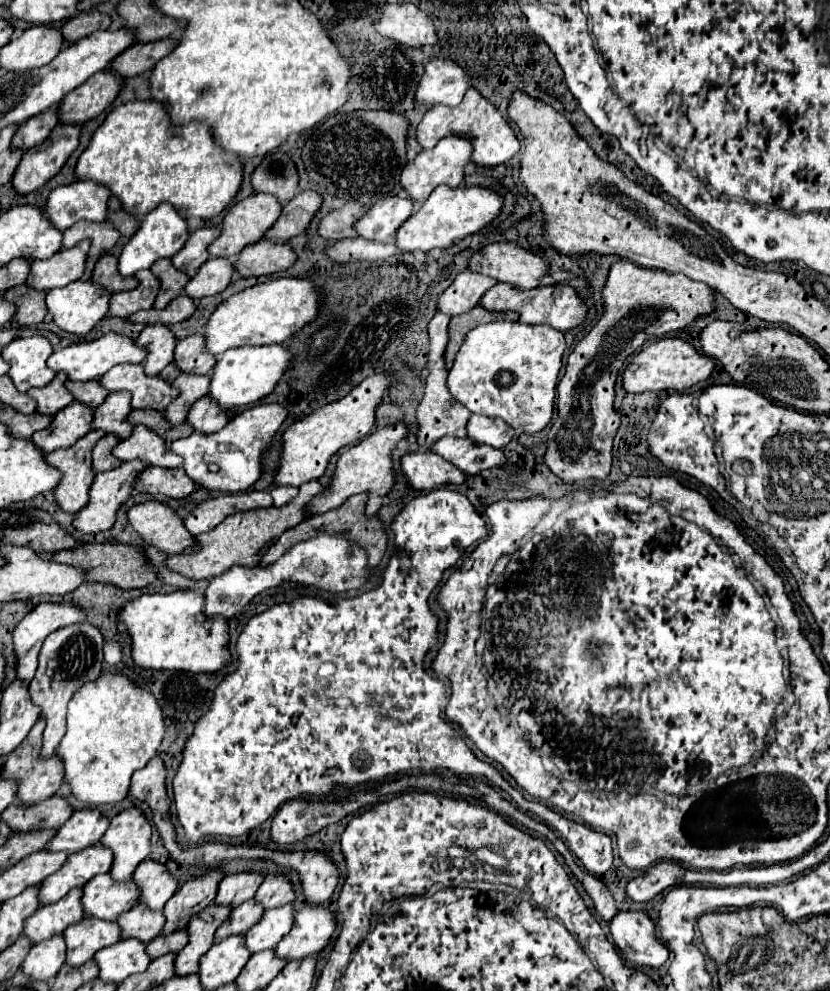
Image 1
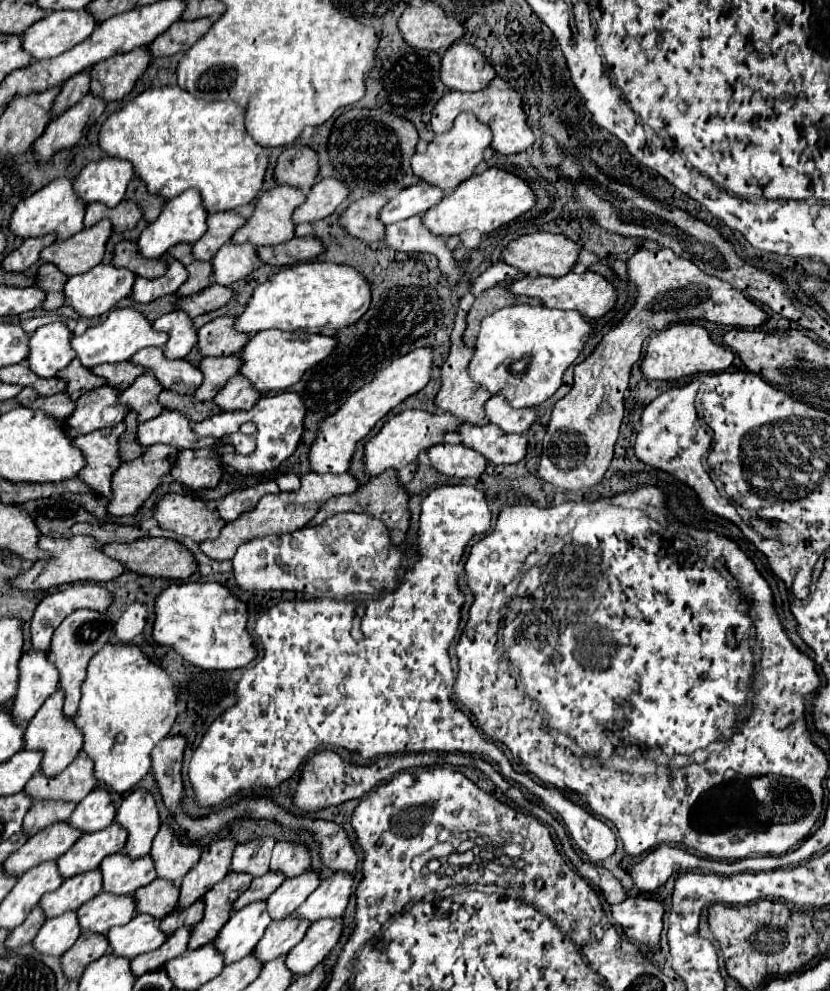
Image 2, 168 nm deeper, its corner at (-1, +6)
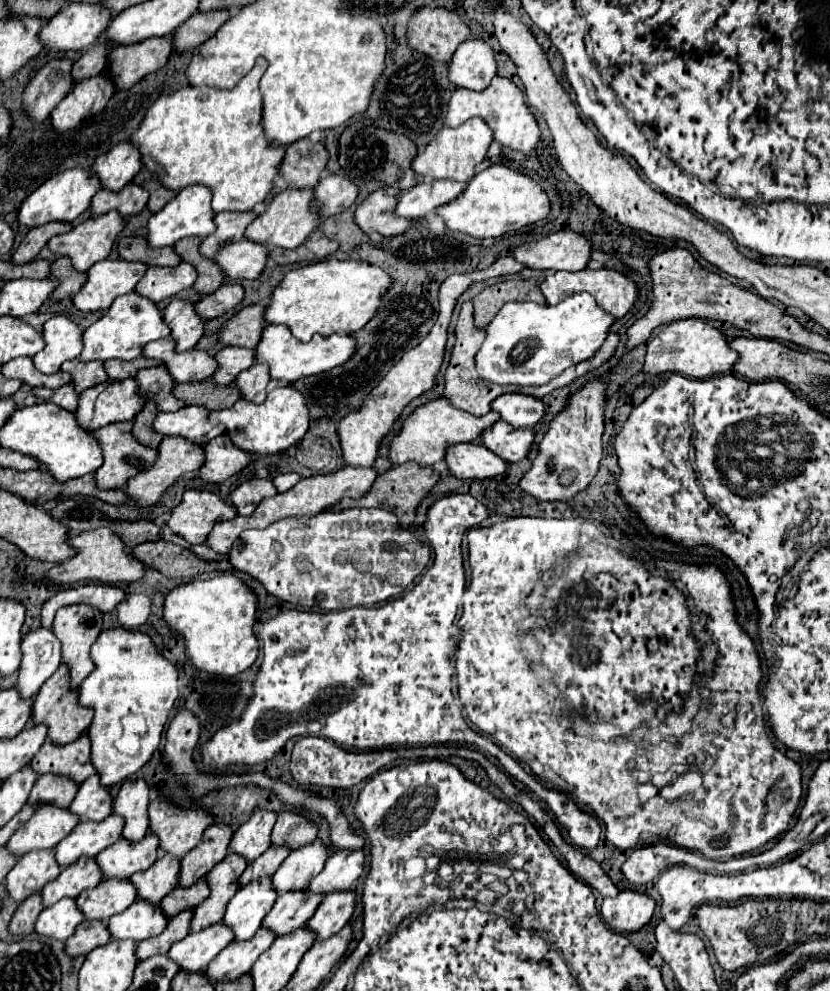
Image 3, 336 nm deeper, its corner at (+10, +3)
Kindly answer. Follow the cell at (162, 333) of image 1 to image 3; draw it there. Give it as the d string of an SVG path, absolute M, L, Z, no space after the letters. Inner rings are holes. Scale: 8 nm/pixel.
M175 297L165 307L165 323L171 327L171 339L175 339L177 351L193 349L201 339L205 327L205 319L199 317L195 305L179 297Z

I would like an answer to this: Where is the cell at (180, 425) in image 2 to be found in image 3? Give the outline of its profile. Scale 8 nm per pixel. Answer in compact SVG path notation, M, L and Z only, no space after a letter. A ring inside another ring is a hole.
M187 405L173 413L159 413L155 419L155 431L175 437L183 435L199 445L209 443L213 437L225 433L225 427L221 423L209 421L209 409L203 405Z

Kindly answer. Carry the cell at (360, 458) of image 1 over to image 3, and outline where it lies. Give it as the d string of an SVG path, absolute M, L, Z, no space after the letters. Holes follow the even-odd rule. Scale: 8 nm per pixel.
M445 397L433 399L433 401L417 407L407 417L407 421L403 423L403 429L399 431L399 435L391 443L389 459L391 459L393 465L401 465L401 463L407 463L407 461L417 461L421 465L435 465L437 461L441 461L445 457L447 447L457 445L457 443L477 441L483 431L487 431L489 427L495 425L495 421L499 421L497 411L489 411L483 417L475 417L467 411L461 411L461 409L453 407Z

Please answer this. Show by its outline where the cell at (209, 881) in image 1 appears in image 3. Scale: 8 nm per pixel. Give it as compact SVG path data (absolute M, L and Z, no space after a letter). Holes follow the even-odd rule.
M215 823L205 833L197 847L193 847L183 859L181 859L181 877L179 885L189 887L197 879L205 877L225 855L227 845L233 837L233 827L227 823Z

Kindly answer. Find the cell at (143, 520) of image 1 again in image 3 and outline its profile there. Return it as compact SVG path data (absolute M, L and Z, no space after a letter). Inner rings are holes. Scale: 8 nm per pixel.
M185 491L183 501L171 511L167 525L189 543L205 543L215 523L233 519L237 509L211 491Z

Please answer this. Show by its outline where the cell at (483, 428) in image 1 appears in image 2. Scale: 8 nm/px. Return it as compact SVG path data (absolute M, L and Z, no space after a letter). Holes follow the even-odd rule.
M494 396L484 404L486 416L490 424L496 424L502 432L506 434L522 434L530 428L530 424L534 422L536 414L532 408L524 408L524 410L514 410L506 404L506 400L502 400L502 396Z

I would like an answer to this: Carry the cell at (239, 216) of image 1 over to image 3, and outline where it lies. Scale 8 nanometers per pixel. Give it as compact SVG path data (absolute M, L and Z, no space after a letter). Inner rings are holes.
M285 189L279 193L265 213L261 213L245 231L245 237L263 245L271 247L283 247L283 249L295 249L307 241L307 237L319 227L321 215L317 209L311 207L315 195L313 189Z

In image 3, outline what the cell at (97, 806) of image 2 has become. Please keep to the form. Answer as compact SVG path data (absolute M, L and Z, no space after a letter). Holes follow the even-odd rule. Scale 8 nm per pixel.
M97 773L79 785L79 791L69 809L77 813L81 819L91 819L91 821L101 821L111 815L113 799L109 795L109 789L101 785Z

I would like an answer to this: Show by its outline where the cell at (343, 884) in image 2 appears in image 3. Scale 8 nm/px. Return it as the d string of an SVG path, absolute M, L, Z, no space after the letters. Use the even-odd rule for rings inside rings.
M339 849L335 851L323 871L311 881L309 891L327 895L333 889L349 889L355 885L359 875L363 873L363 863L365 863L365 853L363 849Z

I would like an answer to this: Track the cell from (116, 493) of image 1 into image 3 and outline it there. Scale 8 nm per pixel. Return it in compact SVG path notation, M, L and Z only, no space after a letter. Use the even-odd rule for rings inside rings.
M165 437L159 445L159 459L157 459L155 467L151 467L151 471L145 471L143 475L135 475L135 479L131 479L131 483L127 483L125 491L131 495L131 503L135 503L139 507L153 505L159 501L159 497L165 493L165 489L171 487L181 475L185 475L189 471L197 471L203 463L205 463L203 445L197 445L185 437Z

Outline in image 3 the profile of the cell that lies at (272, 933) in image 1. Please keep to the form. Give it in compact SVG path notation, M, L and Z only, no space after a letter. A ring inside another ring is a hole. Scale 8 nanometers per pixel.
M321 839L291 851L291 855L281 863L279 871L273 875L273 885L277 895L283 895L291 889L303 889L309 881L323 869L327 861L327 845Z

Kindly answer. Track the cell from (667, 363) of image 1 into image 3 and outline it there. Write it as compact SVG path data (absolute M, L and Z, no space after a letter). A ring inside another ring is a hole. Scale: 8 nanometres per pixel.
M685 319L661 327L653 335L653 339L647 343L647 357L645 357L643 371L653 375L671 371L687 377L713 377L733 369L737 361L739 355L729 347L725 333L721 333L717 327L709 325L703 319Z

